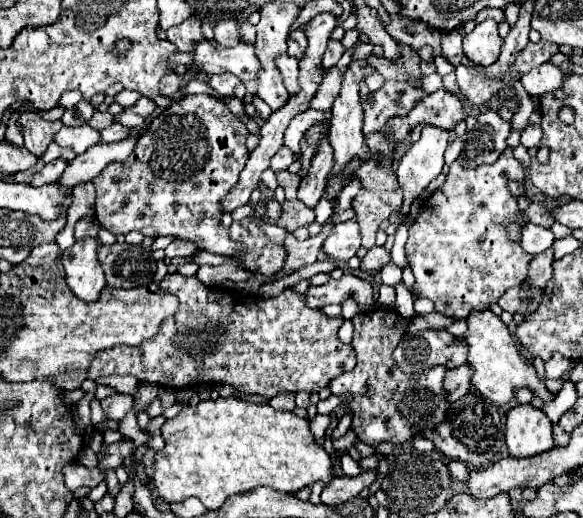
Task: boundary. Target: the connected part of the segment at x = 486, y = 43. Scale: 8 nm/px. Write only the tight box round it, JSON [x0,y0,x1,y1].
[462,20,504,66]

